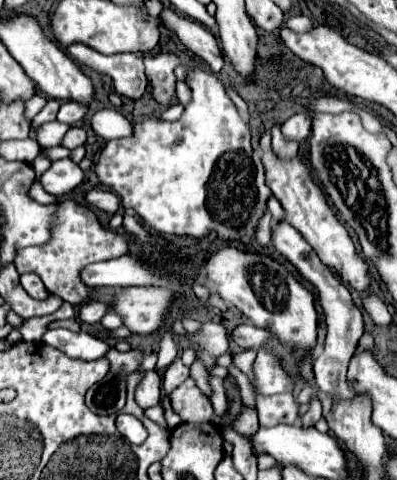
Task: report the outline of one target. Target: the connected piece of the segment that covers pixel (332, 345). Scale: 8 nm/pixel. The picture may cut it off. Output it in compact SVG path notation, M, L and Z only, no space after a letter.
M281 219L279 223L273 223L271 231L273 231L273 237L271 237L273 247L285 259L289 259L309 283L313 283L319 289L319 299L321 299L321 305L323 305L323 311L325 311L325 317L327 317L327 339L325 339L323 353L313 363L315 383L321 389L325 389L327 393L331 393L333 401L341 399L341 397L349 397L351 391L349 391L347 381L345 381L345 377L347 377L347 365L349 365L349 359L355 353L357 341L361 339L361 335L365 331L363 329L363 315L353 305L349 289L341 283L341 279L337 279L337 275L333 275L333 271L329 271L329 267L325 267L317 259L317 253L313 251L313 247L303 239L303 235L299 231L295 231L295 227L291 227L285 219Z

